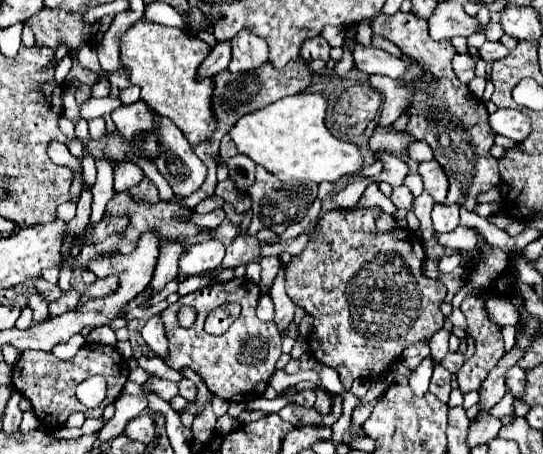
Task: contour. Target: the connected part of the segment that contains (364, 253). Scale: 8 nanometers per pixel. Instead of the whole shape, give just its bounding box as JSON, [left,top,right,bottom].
[286,206,446,390]

